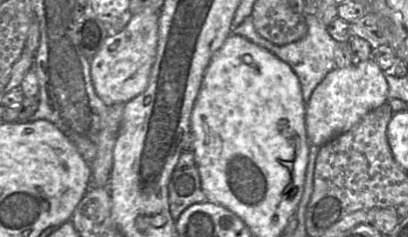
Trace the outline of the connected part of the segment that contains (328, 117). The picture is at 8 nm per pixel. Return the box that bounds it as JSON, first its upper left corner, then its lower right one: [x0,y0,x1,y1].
[305,58,387,147]

